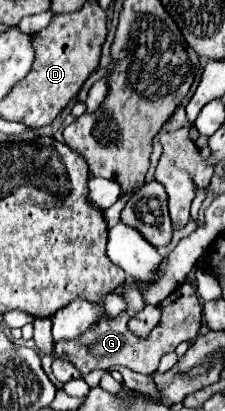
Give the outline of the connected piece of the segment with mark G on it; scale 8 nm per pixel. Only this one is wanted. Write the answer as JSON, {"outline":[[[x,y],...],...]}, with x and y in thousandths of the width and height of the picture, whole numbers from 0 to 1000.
{"outline":[[[556,686],[511,703],[520,715],[542,715],[560,730],[560,754],[533,769],[453,769],[453,779],[436,779],[436,788],[418,788],[418,798],[400,798],[400,808],[373,808],[364,818],[347,818],[347,827],[258,827],[240,832],[240,866],[249,871],[284,871],[302,876],[320,891],[338,891],[364,915],[382,915],[409,900],[471,900],[489,891],[560,891],[587,905],[622,905],[622,910],[676,910],[702,886],[711,871],[747,856],[773,856],[773,847],[818,832],[818,827],[862,827],[880,818],[889,788],[898,788],[898,745],[889,730],[871,720],[871,706],[853,691],[818,686],[800,691],[729,735],[720,735],[720,779],[711,788],[667,808],[667,818],[649,827],[613,827],[578,803],[569,803],[569,783],[604,759],[622,759],[640,747],[640,730],[613,701]]]}

